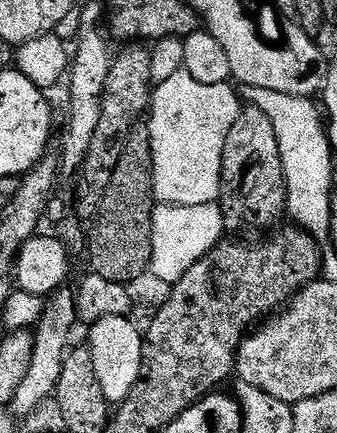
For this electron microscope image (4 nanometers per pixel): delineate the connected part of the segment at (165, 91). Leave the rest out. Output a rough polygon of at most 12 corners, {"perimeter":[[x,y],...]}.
{"perimeter":[[187,72],[154,89],[153,195],[205,206],[223,190],[230,83]]}

